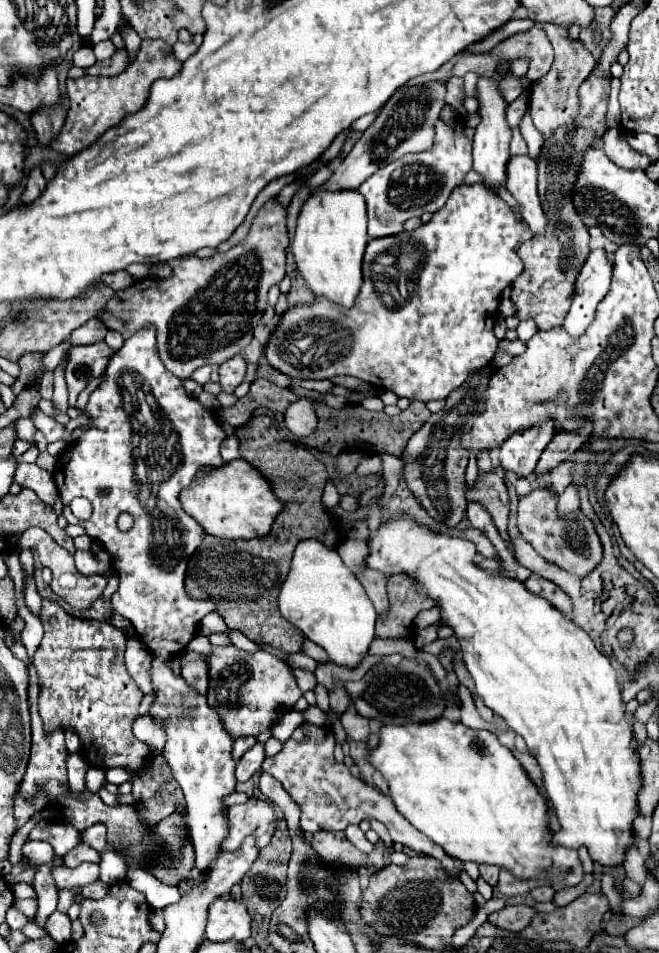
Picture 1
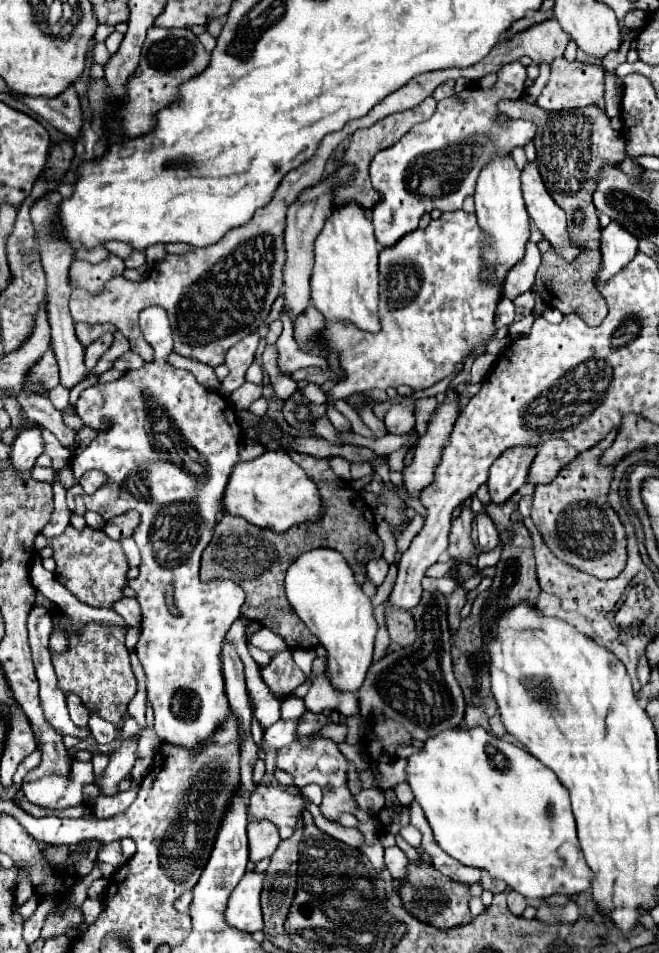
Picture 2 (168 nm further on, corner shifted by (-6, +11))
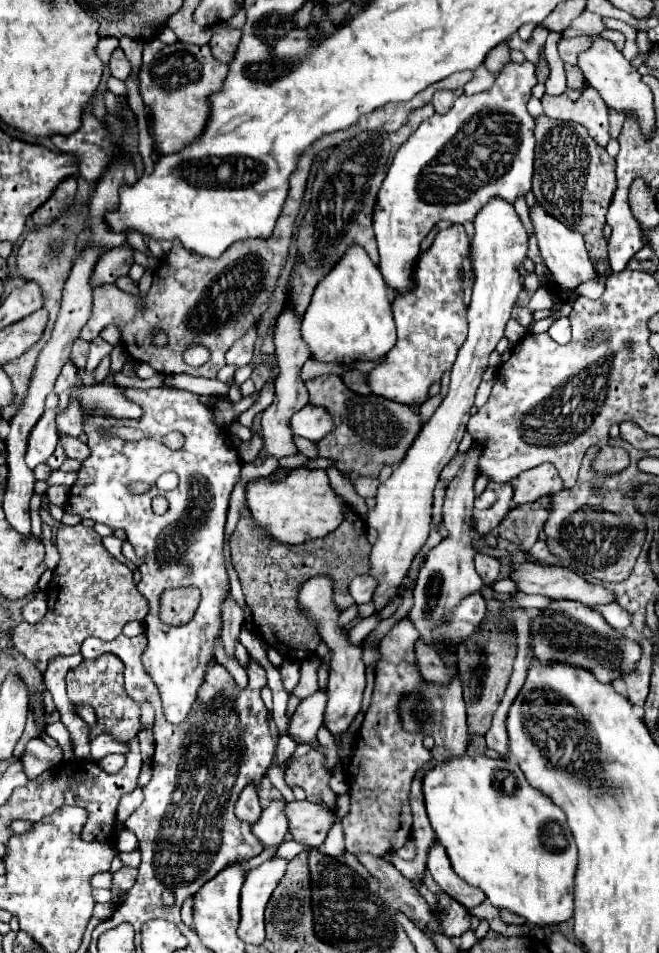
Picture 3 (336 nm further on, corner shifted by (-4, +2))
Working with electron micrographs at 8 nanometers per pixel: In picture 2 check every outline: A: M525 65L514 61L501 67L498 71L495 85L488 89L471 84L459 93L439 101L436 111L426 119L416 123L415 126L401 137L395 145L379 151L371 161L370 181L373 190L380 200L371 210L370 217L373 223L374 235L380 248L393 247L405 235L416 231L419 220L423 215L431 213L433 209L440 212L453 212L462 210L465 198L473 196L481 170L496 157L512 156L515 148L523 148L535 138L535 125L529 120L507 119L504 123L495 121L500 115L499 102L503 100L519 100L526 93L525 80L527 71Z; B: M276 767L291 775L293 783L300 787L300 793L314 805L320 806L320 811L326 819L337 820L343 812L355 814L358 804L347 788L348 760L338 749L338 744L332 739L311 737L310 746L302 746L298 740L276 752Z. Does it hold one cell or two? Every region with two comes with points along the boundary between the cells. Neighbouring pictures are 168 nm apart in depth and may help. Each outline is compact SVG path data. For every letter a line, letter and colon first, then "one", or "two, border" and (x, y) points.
A: one
B: two, border (300, 787), (309, 783), (315, 783), (322, 791), (320, 805)

